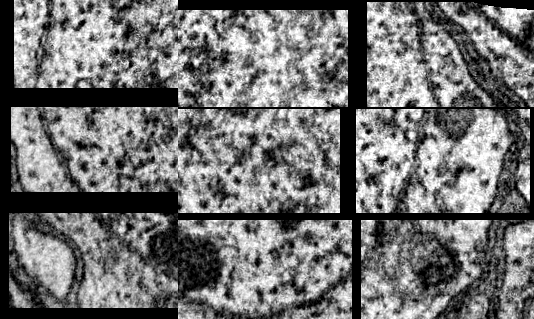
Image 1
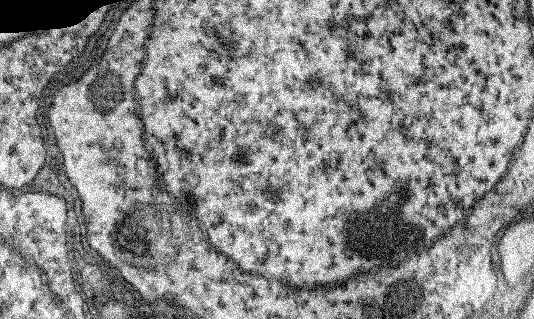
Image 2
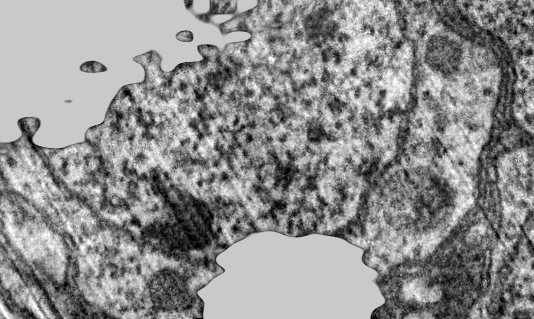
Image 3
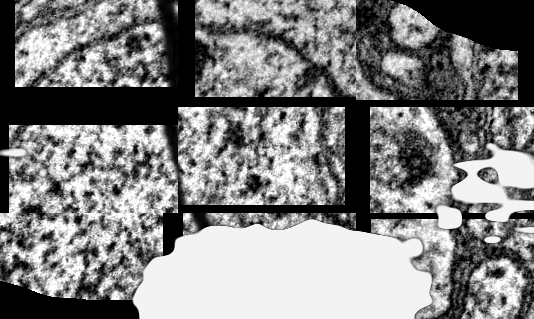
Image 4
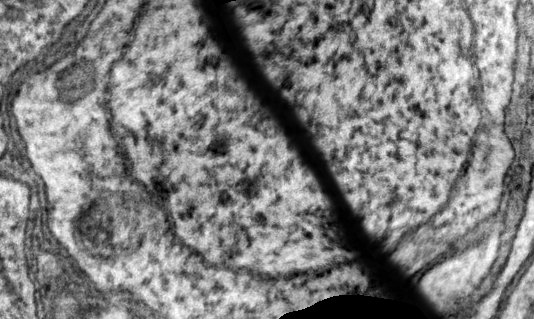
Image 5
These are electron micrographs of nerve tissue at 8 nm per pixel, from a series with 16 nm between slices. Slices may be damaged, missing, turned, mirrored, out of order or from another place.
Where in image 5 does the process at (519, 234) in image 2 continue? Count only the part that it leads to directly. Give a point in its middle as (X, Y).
(455, 277)

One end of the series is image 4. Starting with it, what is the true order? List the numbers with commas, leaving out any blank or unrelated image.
4, 3, 5, 2, 1

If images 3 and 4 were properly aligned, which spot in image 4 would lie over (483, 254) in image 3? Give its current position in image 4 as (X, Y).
(483, 124)

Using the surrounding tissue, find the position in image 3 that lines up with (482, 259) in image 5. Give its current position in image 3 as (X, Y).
(16, 232)

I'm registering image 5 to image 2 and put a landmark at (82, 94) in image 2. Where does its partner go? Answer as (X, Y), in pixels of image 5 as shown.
(50, 82)

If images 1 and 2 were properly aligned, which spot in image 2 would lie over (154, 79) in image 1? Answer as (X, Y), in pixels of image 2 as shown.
(423, 74)

